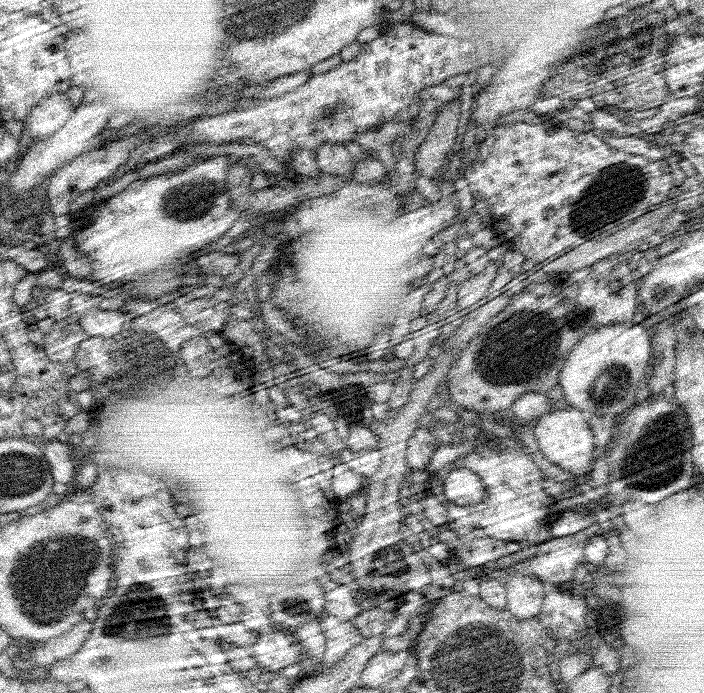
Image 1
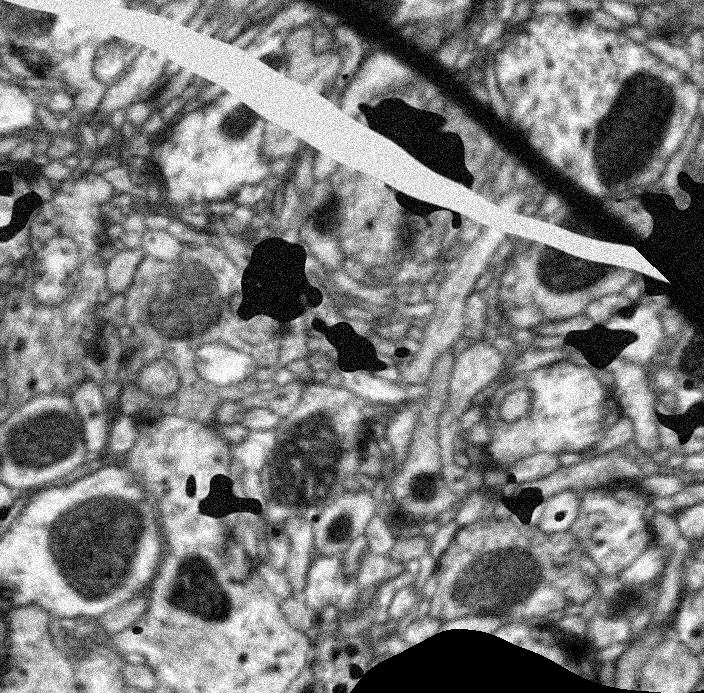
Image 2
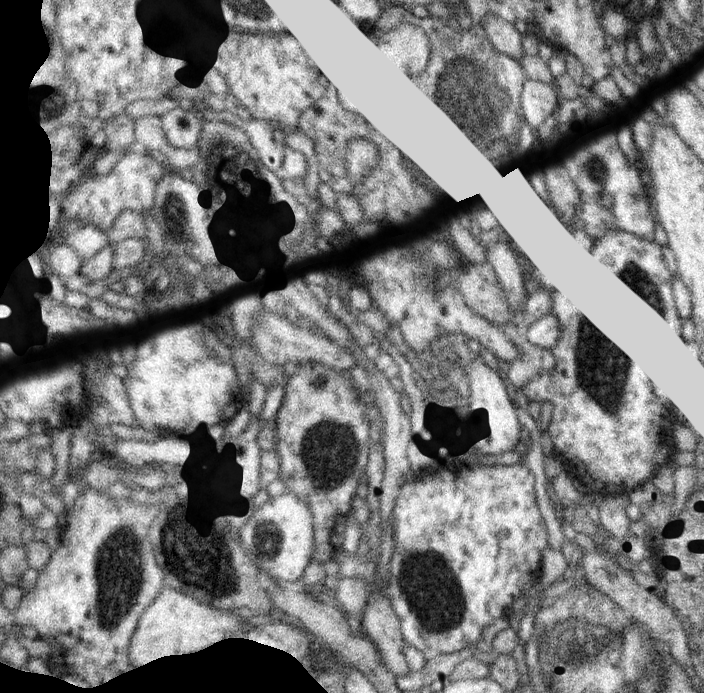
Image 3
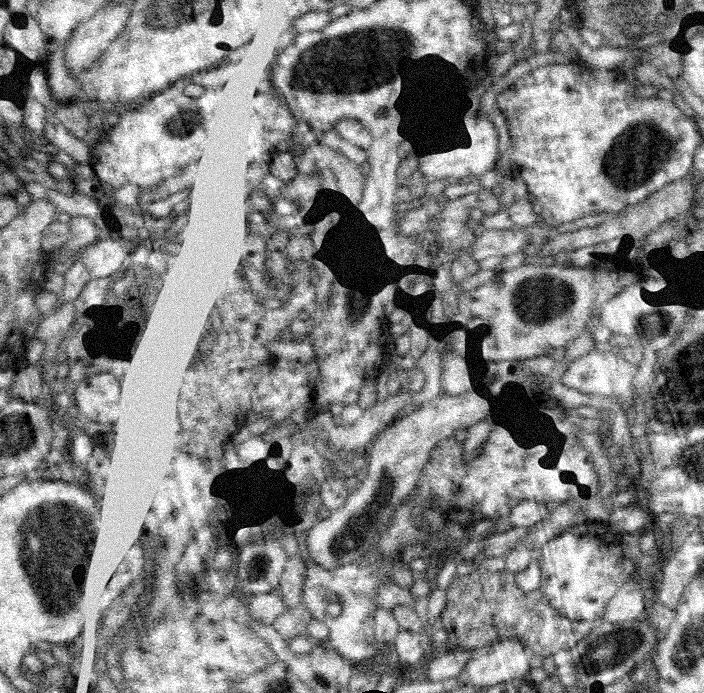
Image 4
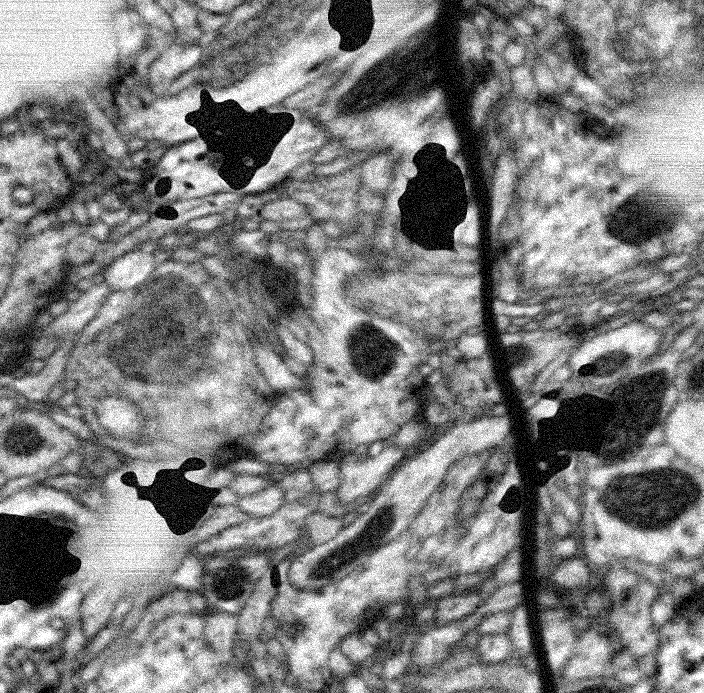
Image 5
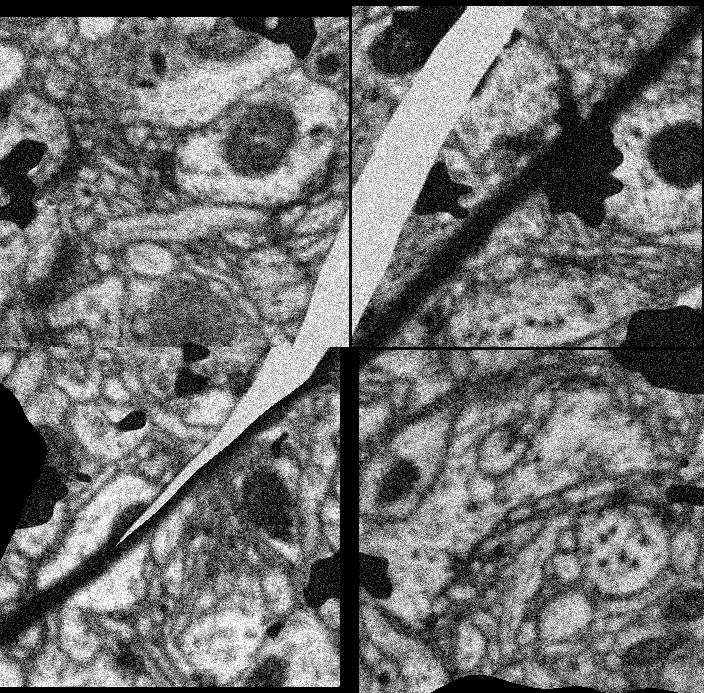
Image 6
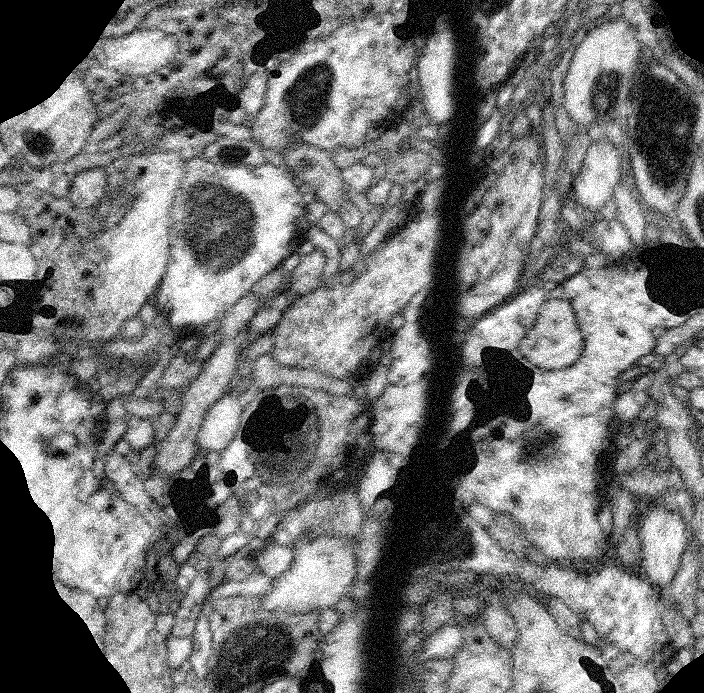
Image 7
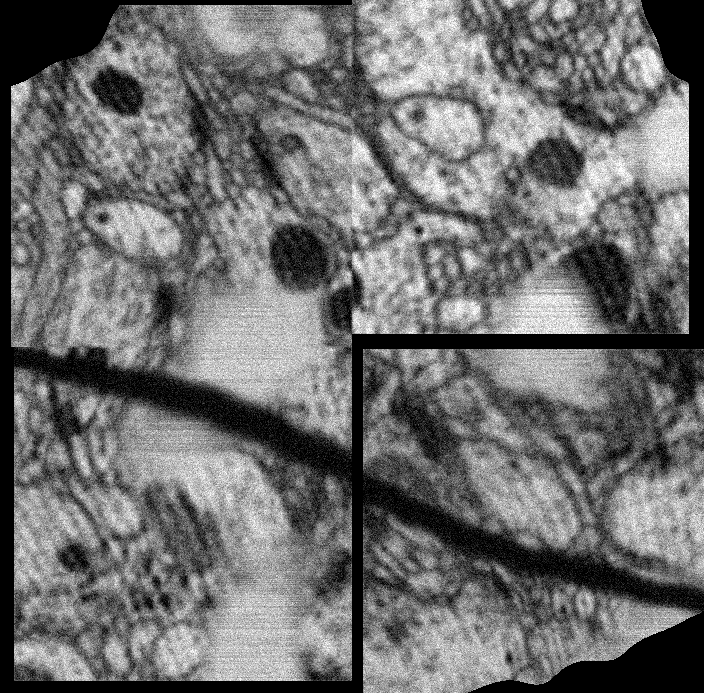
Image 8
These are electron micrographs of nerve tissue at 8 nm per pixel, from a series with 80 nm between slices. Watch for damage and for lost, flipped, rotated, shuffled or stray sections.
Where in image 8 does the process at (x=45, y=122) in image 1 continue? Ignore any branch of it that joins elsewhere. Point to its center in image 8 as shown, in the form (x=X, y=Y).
(x=175, y=653)

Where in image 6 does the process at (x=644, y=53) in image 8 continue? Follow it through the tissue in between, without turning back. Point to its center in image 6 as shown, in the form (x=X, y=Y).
(x=470, y=644)

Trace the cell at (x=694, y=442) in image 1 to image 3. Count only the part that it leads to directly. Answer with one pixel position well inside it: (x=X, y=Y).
(x=175, y=625)

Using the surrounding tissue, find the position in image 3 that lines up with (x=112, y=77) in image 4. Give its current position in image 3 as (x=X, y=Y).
(x=664, y=138)

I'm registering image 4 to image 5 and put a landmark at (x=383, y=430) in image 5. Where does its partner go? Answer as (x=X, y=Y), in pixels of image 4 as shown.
(x=355, y=395)

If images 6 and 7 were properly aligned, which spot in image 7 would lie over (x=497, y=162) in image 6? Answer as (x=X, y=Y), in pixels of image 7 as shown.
(x=387, y=150)

